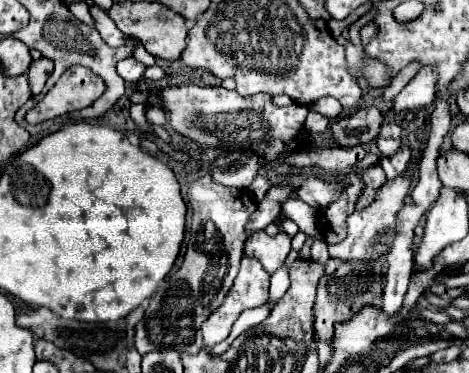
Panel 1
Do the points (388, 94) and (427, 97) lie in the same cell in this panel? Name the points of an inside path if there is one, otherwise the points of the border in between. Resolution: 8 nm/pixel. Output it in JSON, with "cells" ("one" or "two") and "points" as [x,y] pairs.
{"cells":"two","points":[[393,100],[415,78],[421,68]]}

